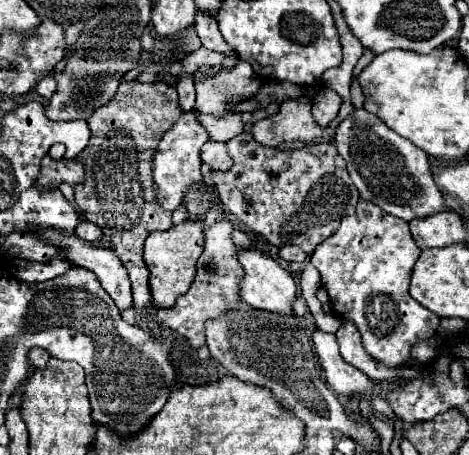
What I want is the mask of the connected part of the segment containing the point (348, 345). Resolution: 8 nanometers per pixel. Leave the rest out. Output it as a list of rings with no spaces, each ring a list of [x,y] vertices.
[[[344,322],[338,332],[338,346],[340,346],[340,354],[346,362],[350,362],[352,366],[360,368],[364,374],[368,374],[368,378],[372,378],[374,382],[382,380],[382,378],[392,378],[394,372],[396,376],[402,374],[402,370],[388,370],[388,368],[380,368],[372,362],[372,358],[368,358],[368,354],[364,354],[362,350],[362,342],[360,342],[360,332],[356,330],[356,326],[352,326],[350,322]]]

